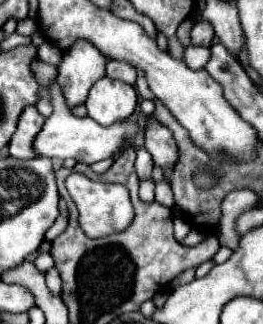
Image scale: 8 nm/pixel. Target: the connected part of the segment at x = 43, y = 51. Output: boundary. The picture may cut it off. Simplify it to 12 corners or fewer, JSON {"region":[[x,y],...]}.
{"region":[[45,42],[37,48],[37,58],[53,66],[61,62],[55,44]]}

